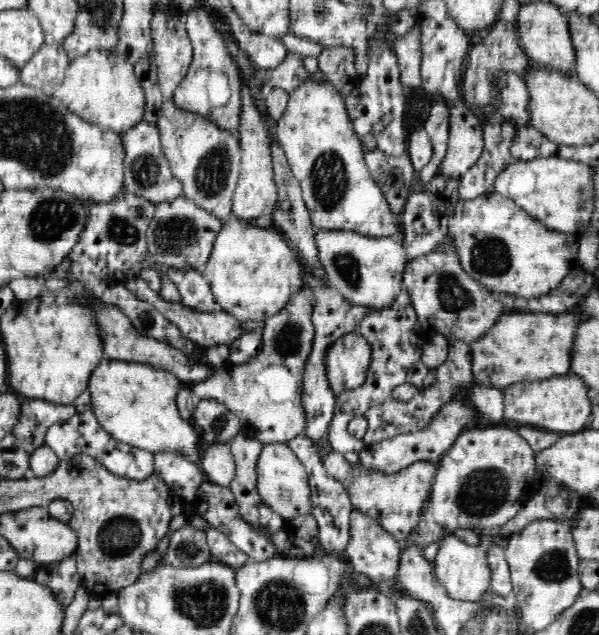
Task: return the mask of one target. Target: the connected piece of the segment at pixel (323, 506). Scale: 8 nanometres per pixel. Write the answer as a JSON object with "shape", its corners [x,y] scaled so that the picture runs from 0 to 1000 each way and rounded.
{"shape":[[[508,685],[484,691],[479,699],[494,713],[514,743],[521,809],[528,814],[531,827],[528,855],[534,857],[534,861],[546,871],[558,871],[559,876],[576,872],[584,846],[584,808],[589,802],[579,769],[546,745],[538,724],[543,709],[538,699],[529,699],[524,704],[521,693],[513,693]]]}

